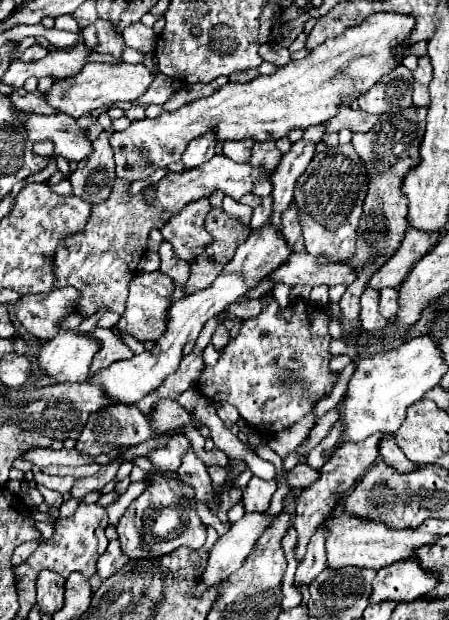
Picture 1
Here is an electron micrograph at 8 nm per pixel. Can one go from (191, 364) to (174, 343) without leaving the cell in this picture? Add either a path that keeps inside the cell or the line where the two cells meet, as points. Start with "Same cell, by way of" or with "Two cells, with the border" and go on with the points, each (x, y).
Two cells, with the border (135, 404), (138, 404), (146, 395), (152, 394), (152, 391), (155, 391), (174, 373), (179, 367), (183, 356)

